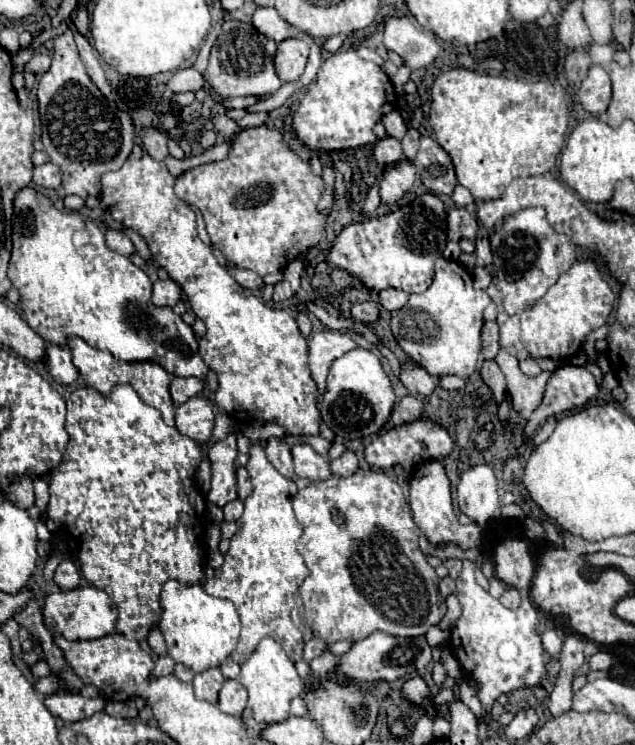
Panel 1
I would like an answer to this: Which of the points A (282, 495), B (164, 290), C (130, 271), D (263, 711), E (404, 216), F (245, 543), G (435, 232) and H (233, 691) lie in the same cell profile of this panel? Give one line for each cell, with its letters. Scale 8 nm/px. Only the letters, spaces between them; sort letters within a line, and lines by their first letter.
A F
B
C
D
E G
H

